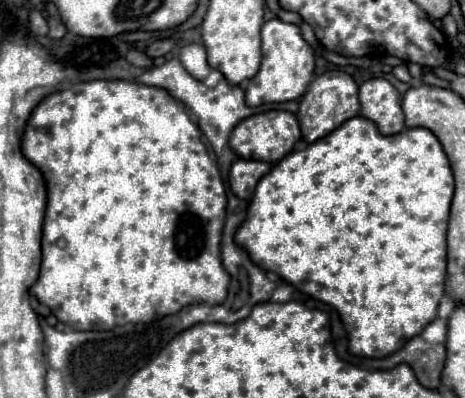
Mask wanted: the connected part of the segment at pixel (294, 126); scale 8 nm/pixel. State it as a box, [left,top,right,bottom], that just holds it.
[230,110,300,164]

